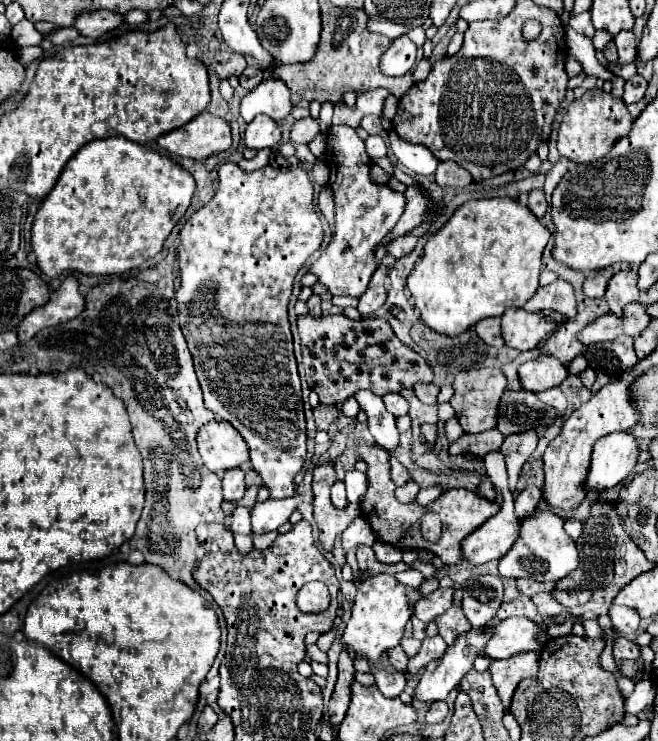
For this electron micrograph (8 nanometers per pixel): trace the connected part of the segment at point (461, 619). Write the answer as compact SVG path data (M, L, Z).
M456 589L452 607L450 607L446 613L442 613L440 617L434 619L434 623L436 623L436 627L438 627L438 635L446 641L446 645L452 645L454 639L456 639L456 635L460 635L460 633L464 633L468 627L472 627L472 625L468 625L468 619L464 617L460 603L462 603L462 591Z

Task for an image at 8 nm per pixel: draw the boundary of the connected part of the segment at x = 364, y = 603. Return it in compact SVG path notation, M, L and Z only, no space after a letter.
M378 573L378 575L364 575L358 593L352 605L352 617L346 623L346 629L340 637L344 647L354 649L354 655L366 661L378 661L382 653L400 645L404 635L404 627L412 615L412 603L418 601L420 595L414 587L406 587L394 579L394 575Z

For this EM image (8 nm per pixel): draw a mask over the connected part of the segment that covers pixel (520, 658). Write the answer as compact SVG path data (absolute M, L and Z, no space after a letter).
M525 652L514 655L510 659L494 659L490 665L492 681L498 689L498 695L504 703L504 711L510 713L512 695L522 679L536 677L539 669L539 654Z

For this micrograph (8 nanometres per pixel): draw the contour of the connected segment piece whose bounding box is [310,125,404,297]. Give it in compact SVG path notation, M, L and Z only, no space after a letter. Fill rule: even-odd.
M348 125L330 127L326 161L328 161L328 167L330 167L328 187L334 193L334 233L332 233L332 239L330 239L328 247L312 263L310 273L314 273L318 277L318 283L322 283L328 289L328 293L358 297L360 293L364 293L372 273L378 267L376 261L374 261L376 245L382 241L384 235L388 235L388 231L396 225L396 221L400 219L400 215L404 211L404 195L394 191L394 189L390 189L388 185L378 185L378 183L374 183L370 179L370 165L372 165L372 161L368 157L366 149L364 149L364 141Z

